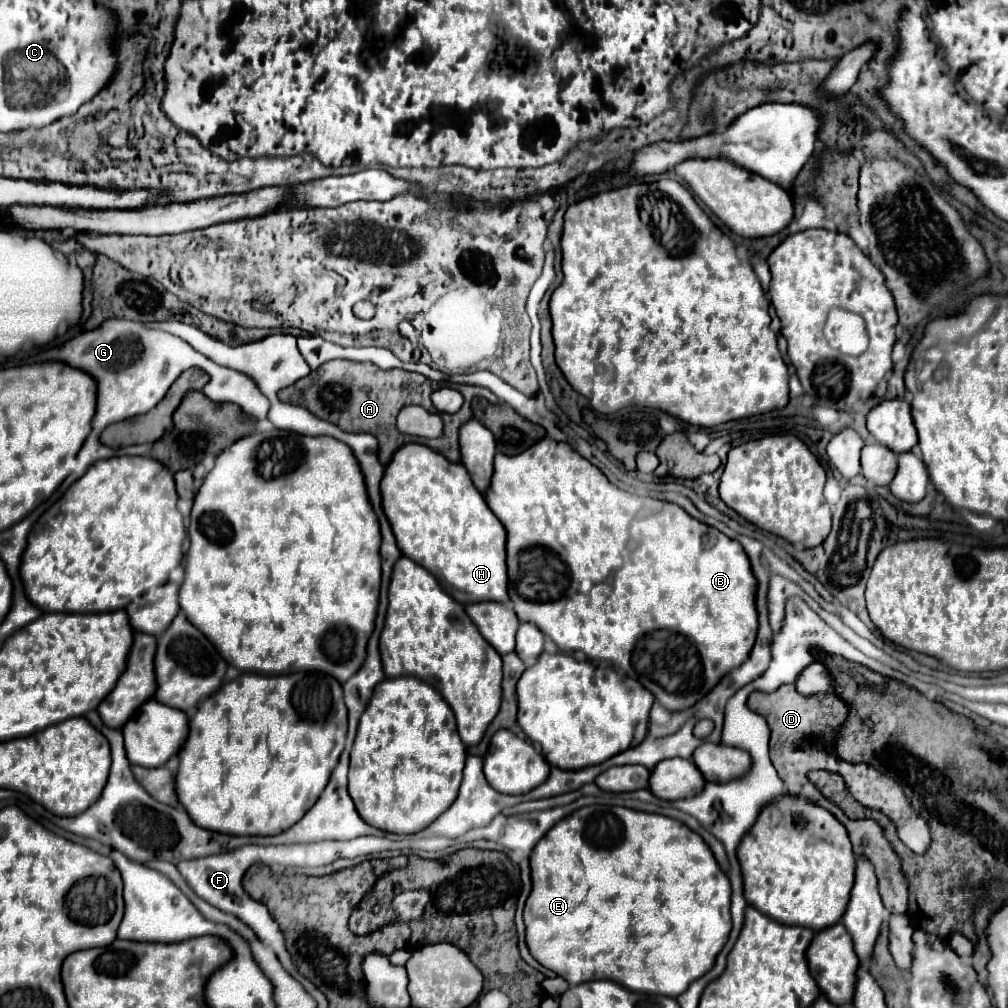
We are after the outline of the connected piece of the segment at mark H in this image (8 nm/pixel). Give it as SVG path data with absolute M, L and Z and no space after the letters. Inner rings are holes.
M405 443L385 467L381 501L399 551L433 573L437 583L459 603L507 601L505 539L499 519L487 509L483 495L473 489L461 463L445 461L433 449Z

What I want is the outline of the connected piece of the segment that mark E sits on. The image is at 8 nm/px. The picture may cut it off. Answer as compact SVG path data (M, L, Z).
M589 805L573 811L569 817L561 819L541 841L533 847L531 857L531 881L533 889L525 903L523 919L527 927L527 947L537 963L543 967L555 971L559 977L563 977L569 985L579 985L581 981L595 981L595 979L611 979L619 985L625 985L627 989L641 991L641 993L657 993L667 997L681 995L697 977L705 975L717 957L717 953L727 943L729 931L731 931L731 913L729 913L729 879L719 869L713 853L705 845L705 841L691 831L685 823L675 821L671 817L633 811L627 807L609 807L609 805Z

